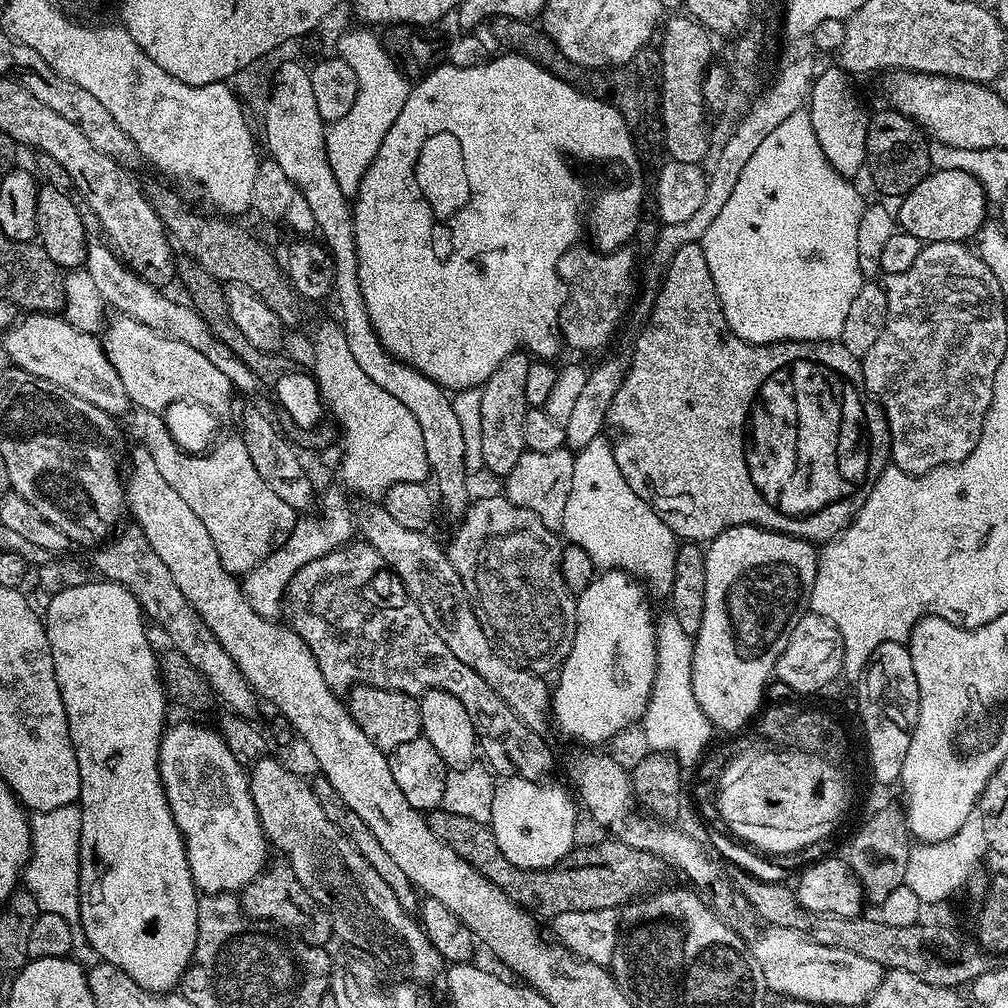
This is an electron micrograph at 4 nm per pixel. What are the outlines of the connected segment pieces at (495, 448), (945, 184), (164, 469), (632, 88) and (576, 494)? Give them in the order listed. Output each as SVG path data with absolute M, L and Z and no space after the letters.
M527 351L511 352L490 374L490 378L480 388L482 398L482 418L480 419L480 460L497 478L503 478L514 470L514 462L522 458L526 451L522 426L526 422L526 414L530 407L528 401L528 360Z
M963 167L944 168L941 172L932 170L899 201L898 224L903 231L916 236L921 242L950 242L951 240L968 242L986 223L984 215L988 212L988 201L990 200L983 185L964 171Z
M148 414L143 418L143 447L154 458L154 466L158 466L162 478L178 490L186 506L198 514L202 526L206 526L210 538L214 538L224 569L233 574L247 574L261 564L273 548L284 545L296 525L297 509L286 506L286 502L262 482L262 474L254 470L243 439L236 438L233 444L224 444L221 448L213 447L207 454L189 455L171 440L163 415Z
M494 16L491 17L491 24L492 36L504 47L501 49L518 56L524 56L527 60L532 60L539 68L544 68L550 74L554 74L559 80L564 80L566 83L571 84L582 94L616 108L618 114L622 114L628 131L632 133L632 139L637 149L644 150L644 148L650 147L652 140L656 140L656 142L663 141L664 121L660 119L660 81L662 73L660 71L660 54L655 47L645 46L640 48L638 54L634 54L634 58L630 58L624 64L618 64L611 68L587 68L581 64L572 64L570 58L566 58L566 54L562 54L562 50L558 50L558 46L548 37L548 33L544 31L543 27L536 25L535 28L534 25L527 24L524 18Z
M601 435L575 453L574 482L570 486L570 498L566 498L563 535L568 535L567 539L571 543L582 546L582 550L590 554L597 569L627 572L643 581L649 589L671 589L678 537L668 529L666 522L662 522L662 518L652 509L651 503L645 497L634 494L628 480L622 478L622 470L618 470L618 462L612 453L612 444L606 440Z

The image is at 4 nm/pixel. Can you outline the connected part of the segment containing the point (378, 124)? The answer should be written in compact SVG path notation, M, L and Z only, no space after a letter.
M356 27L360 28L352 28L341 34L336 48L340 51L337 52L339 59L347 62L350 75L358 78L358 98L354 98L350 114L327 125L324 134L330 170L334 170L338 186L342 186L342 194L349 198L355 197L360 189L370 162L374 162L378 154L378 146L382 146L382 138L386 138L390 126L394 126L398 114L402 114L402 106L406 106L410 91L409 77L389 58L381 37L377 33L375 36L371 27Z

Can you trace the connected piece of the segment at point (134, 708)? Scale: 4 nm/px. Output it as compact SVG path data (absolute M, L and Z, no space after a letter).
M96 578L96 581L85 582L74 586L70 590L62 590L51 597L48 604L48 613L43 613L44 629L46 638L50 642L52 661L54 662L54 674L58 682L58 690L62 694L62 706L66 710L68 729L70 730L70 742L76 751L78 758L78 770L80 771L80 817L82 818L82 830L80 831L80 929L88 939L88 944L97 952L99 959L106 964L118 966L138 986L146 992L167 993L181 983L184 973L192 962L192 955L196 949L198 938L198 910L196 901L198 889L188 865L188 855L184 849L184 839L174 822L174 814L170 814L170 806L166 802L164 788L160 785L160 767L158 766L158 754L160 753L160 740L164 737L166 721L164 721L164 704L166 705L166 693L164 685L160 683L160 669L158 656L152 653L152 644L144 633L144 620L146 616L141 611L140 604L122 585L112 583L105 578Z

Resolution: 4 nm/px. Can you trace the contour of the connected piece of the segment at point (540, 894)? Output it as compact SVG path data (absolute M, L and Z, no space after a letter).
M432 810L426 816L430 830L446 842L478 874L482 874L494 886L507 894L509 900L533 913L545 912L548 918L567 912L582 910L606 910L610 908L610 838L604 838L593 848L580 848L568 853L552 868L519 868L502 854L488 824L474 822L474 818L462 818L462 814L450 814L443 810Z

